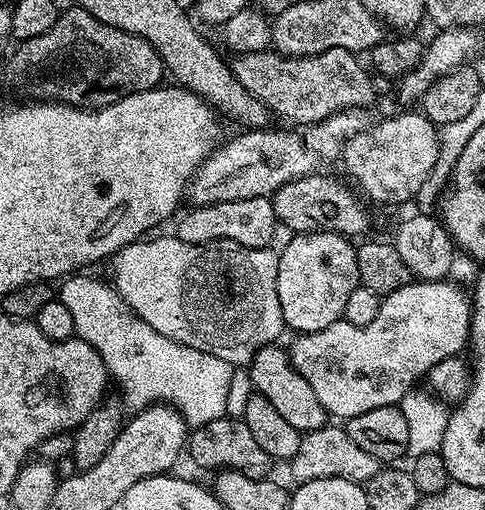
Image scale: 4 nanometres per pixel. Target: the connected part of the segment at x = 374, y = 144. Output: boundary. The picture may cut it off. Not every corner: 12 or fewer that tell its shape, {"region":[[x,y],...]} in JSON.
{"region":[[414,111],[344,145],[371,204],[411,202],[436,165],[439,128]]}

